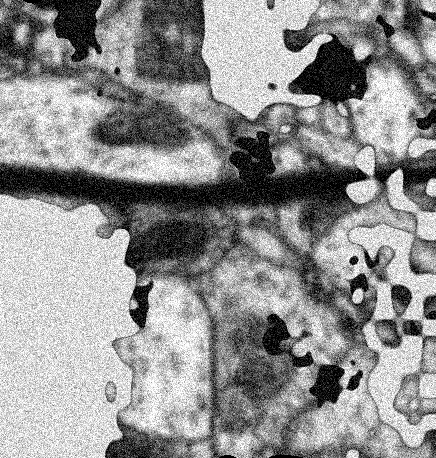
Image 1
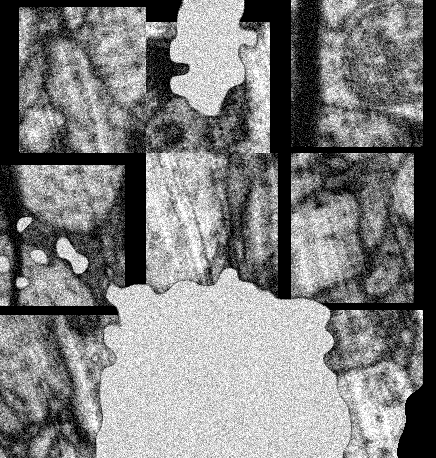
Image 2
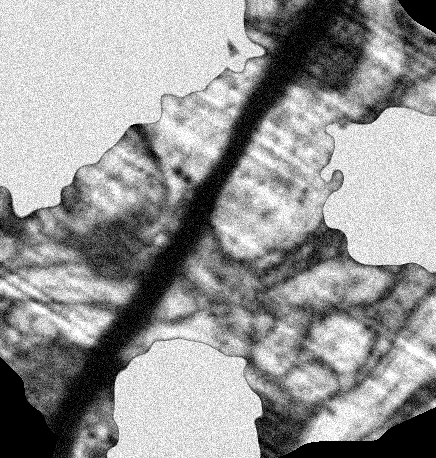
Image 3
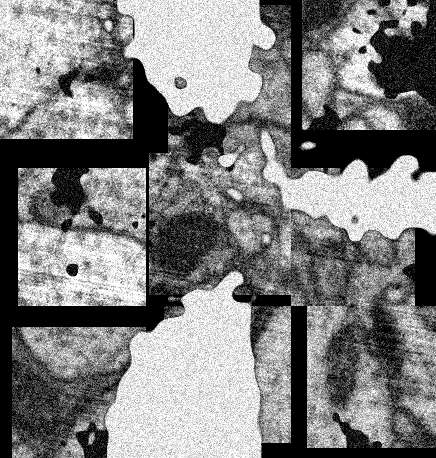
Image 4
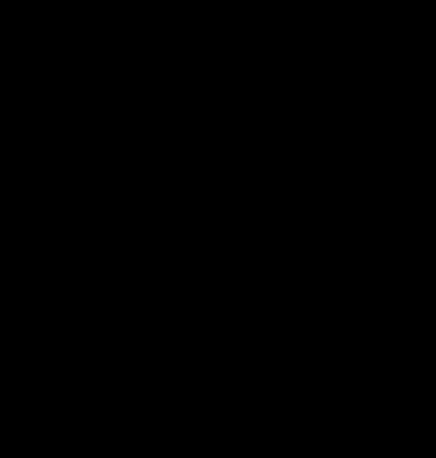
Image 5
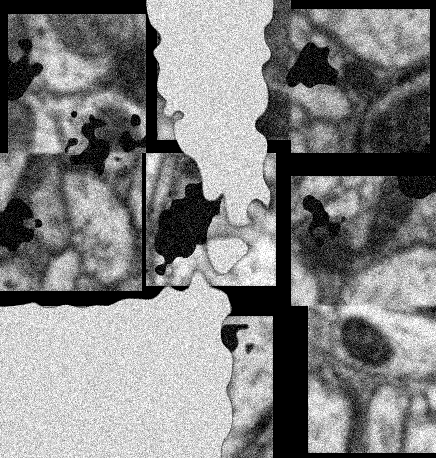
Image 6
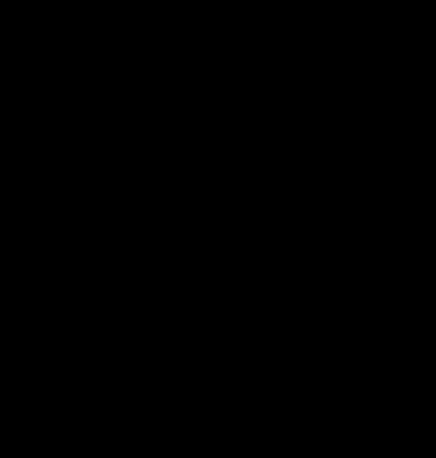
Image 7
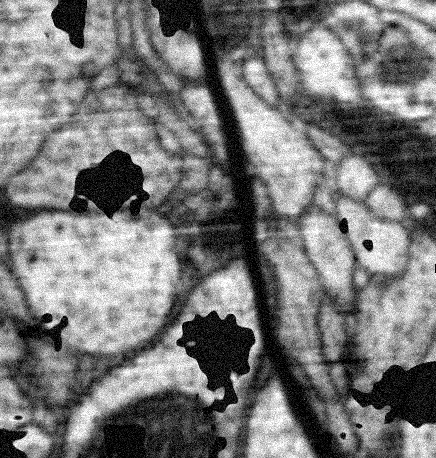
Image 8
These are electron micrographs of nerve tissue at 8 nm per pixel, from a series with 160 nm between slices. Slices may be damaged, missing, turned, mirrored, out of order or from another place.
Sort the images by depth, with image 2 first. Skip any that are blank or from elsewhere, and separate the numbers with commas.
2, 1, 4, 8, 3, 6

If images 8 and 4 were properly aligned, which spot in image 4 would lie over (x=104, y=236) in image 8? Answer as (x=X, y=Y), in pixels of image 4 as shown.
(x=105, y=257)

